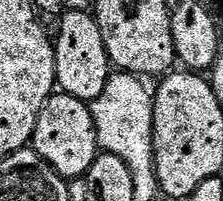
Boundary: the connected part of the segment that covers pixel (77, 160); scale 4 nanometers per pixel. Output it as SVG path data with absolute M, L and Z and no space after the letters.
M63 91L49 97L40 112L36 130L32 132L30 145L43 161L54 167L58 176L65 179L87 178L90 167L101 152L89 102L80 101Z

